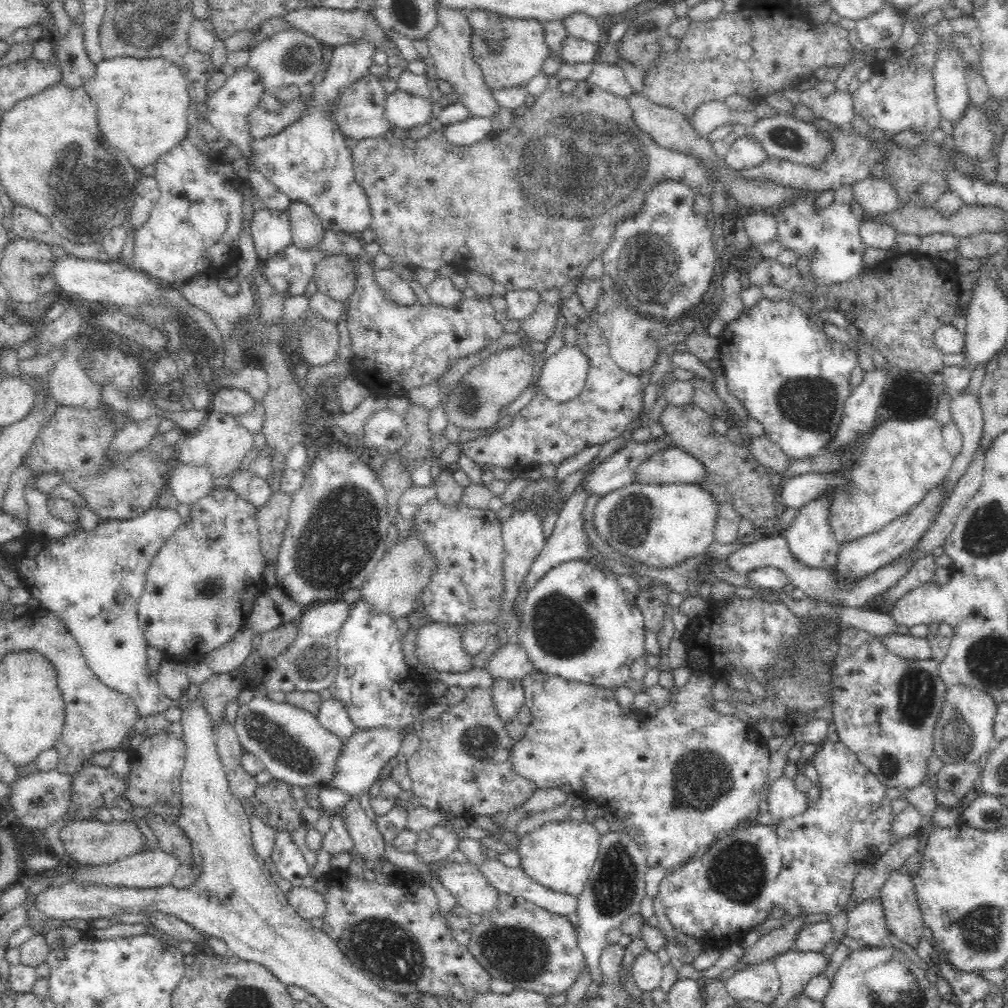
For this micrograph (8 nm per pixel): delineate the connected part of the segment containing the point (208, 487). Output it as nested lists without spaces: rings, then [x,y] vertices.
[[[173,461],[168,487],[179,504],[192,506],[212,490],[213,474],[205,466],[186,466]]]

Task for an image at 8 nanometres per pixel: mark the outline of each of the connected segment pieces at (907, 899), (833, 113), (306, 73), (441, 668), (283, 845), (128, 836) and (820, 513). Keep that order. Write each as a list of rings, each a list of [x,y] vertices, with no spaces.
[[[895,871],[878,894],[882,899],[887,930],[906,946],[916,949],[923,938],[924,924],[908,872]]]
[[[815,88],[798,92],[798,103],[810,107],[817,118],[826,120],[838,127],[851,126],[855,120],[853,97],[847,92],[834,92],[822,98]]]
[[[292,28],[278,32],[276,36],[270,36],[268,40],[258,44],[256,48],[249,50],[247,66],[253,70],[262,81],[263,90],[273,92],[286,86],[302,86],[308,84],[323,68],[322,48],[320,43],[311,34],[300,29]]]
[[[430,620],[419,628],[417,638],[417,656],[420,664],[427,667],[427,675],[447,673],[464,673],[474,669],[472,654],[469,654],[463,644],[463,632],[459,632],[455,626],[442,624]]]
[[[276,830],[276,844],[271,859],[285,882],[293,887],[302,886],[309,874],[309,866],[296,845],[290,841],[290,830]]]
[[[97,820],[68,821],[59,831],[59,840],[71,858],[71,862],[81,865],[97,865],[114,862],[119,858],[139,852],[143,845],[143,836],[132,821],[112,824]]]
[[[822,491],[818,496],[812,497],[798,509],[796,518],[783,531],[790,551],[800,560],[800,563],[812,568],[834,569],[834,566],[838,564],[840,545],[836,542],[832,527],[830,527],[832,498],[830,491]]]

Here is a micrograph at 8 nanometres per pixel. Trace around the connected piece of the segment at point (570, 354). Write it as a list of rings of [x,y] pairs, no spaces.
[[[566,343],[562,345],[557,352],[543,363],[542,372],[538,378],[540,395],[553,404],[574,399],[582,392],[589,370],[590,361],[588,361],[586,353],[577,344],[568,345]]]

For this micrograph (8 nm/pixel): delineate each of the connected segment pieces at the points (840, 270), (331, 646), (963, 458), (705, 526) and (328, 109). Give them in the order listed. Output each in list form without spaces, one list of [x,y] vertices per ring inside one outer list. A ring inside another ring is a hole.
[[[842,186],[835,195],[835,200],[827,208],[812,212],[815,194],[803,197],[794,204],[784,204],[772,214],[778,219],[778,238],[784,248],[798,250],[798,257],[810,256],[812,273],[818,281],[826,284],[843,283],[852,275],[863,270],[861,255],[865,244],[859,235],[860,221],[850,212],[849,202],[854,201],[851,186]]]
[[[340,599],[315,604],[297,620],[296,641],[275,658],[263,660],[263,671],[253,681],[253,690],[262,697],[272,692],[316,692],[328,689],[333,683],[339,666],[337,652],[338,632],[348,617],[350,606]]]
[[[951,391],[951,419],[958,425],[963,434],[963,446],[960,454],[954,457],[953,464],[944,478],[946,482],[946,492],[950,494],[957,480],[970,464],[972,455],[976,452],[983,435],[983,416],[980,402],[976,396],[970,394],[959,394],[959,391]]]
[[[638,482],[607,492],[597,502],[594,514],[596,533],[599,532],[600,538],[614,550],[661,569],[678,564],[691,556],[705,553],[712,546],[718,516],[717,504],[712,493],[698,484]]]
[[[367,40],[334,47],[325,77],[313,87],[298,120],[278,134],[254,139],[250,144],[250,163],[258,173],[291,200],[310,205],[325,229],[349,234],[368,229],[371,212],[362,186],[355,181],[351,150],[333,114],[346,88],[368,74],[369,66],[374,64],[374,52],[373,44]]]

